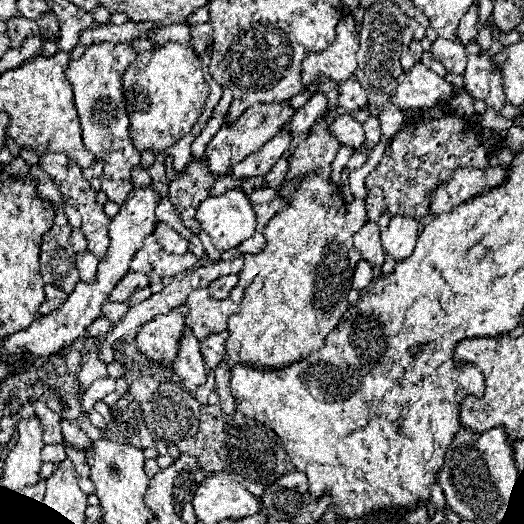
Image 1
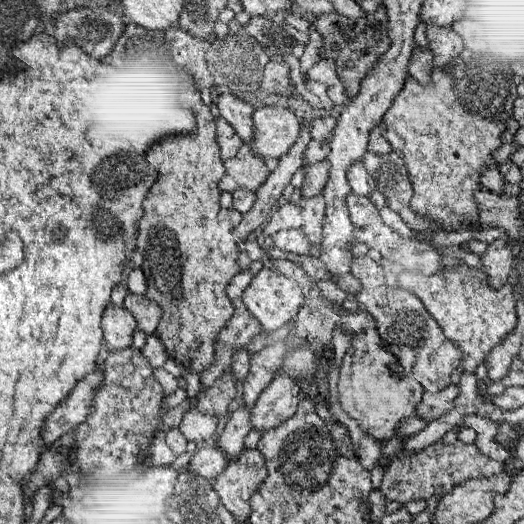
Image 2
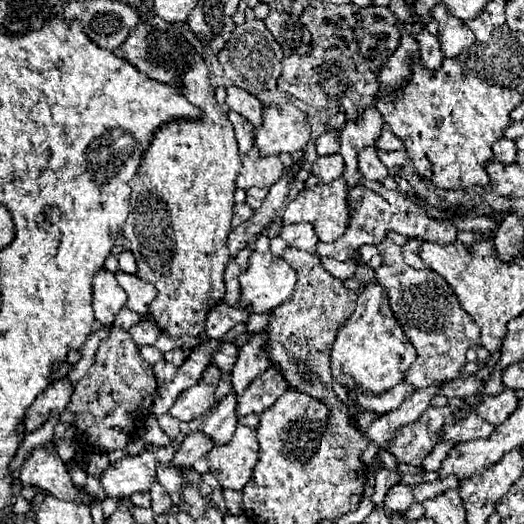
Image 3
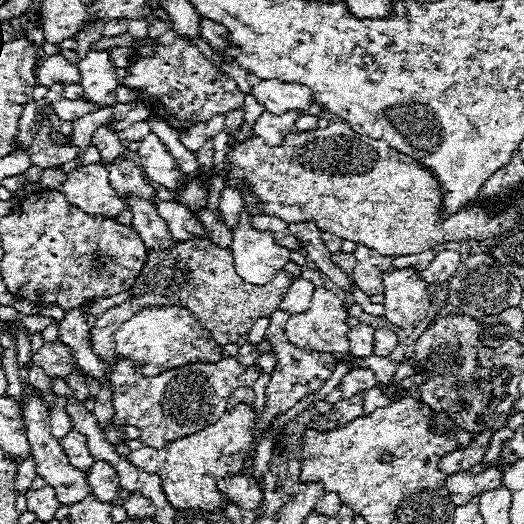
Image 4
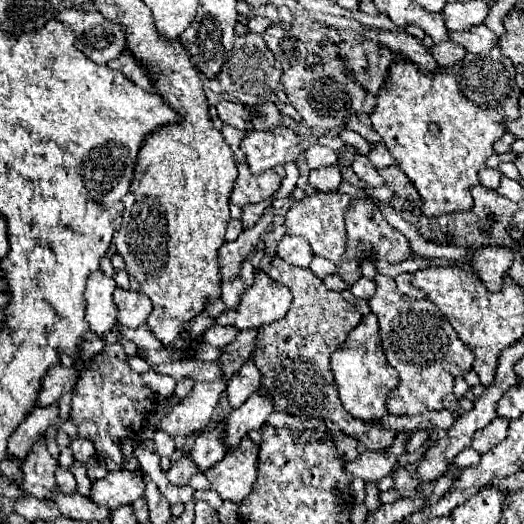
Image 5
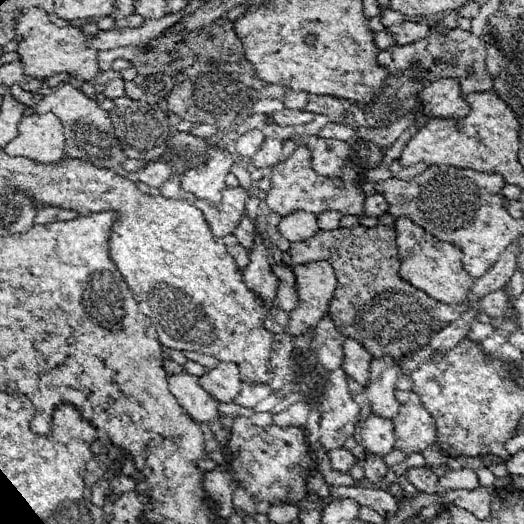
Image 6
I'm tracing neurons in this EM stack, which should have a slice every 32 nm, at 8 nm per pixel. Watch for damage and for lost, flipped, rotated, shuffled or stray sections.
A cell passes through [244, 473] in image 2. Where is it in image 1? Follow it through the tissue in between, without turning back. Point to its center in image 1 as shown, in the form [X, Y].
[339, 61]

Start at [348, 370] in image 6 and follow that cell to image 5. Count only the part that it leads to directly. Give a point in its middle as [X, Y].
[247, 381]

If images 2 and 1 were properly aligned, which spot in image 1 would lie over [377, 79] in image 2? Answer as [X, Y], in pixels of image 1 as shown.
[30, 354]

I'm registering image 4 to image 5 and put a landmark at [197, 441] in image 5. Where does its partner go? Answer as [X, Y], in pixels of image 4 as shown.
[131, 162]

